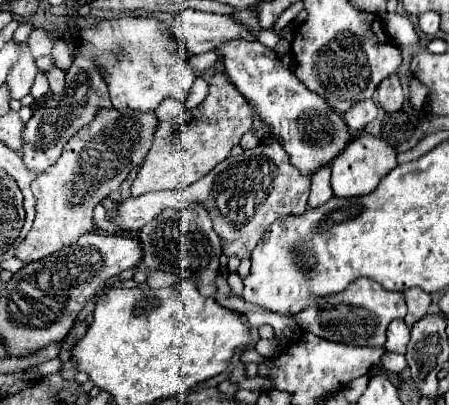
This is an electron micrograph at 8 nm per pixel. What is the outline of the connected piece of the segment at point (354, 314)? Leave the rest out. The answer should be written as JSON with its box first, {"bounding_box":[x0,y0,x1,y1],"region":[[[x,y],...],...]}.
{"bounding_box":[295,277,407,345],"region":[[[361,277],[355,279],[347,289],[339,293],[325,295],[317,303],[305,307],[301,313],[295,315],[295,321],[301,329],[315,333],[319,337],[327,337],[329,341],[347,343],[347,345],[385,345],[385,333],[393,319],[403,319],[407,313],[403,295],[399,291],[383,289],[377,281]]]}

